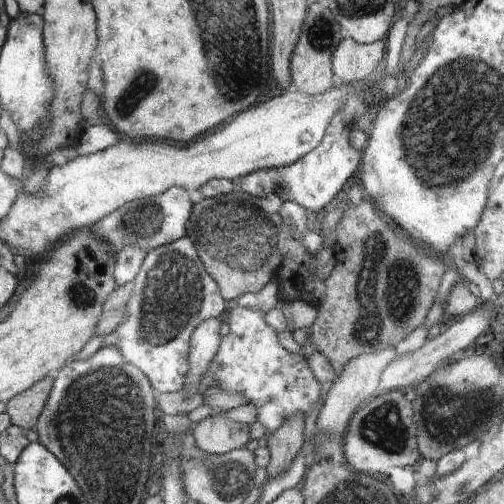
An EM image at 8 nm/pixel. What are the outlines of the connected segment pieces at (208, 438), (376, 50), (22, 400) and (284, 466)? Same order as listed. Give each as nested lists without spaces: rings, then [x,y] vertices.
[[[224,412],[215,413],[194,424],[190,434],[194,446],[212,456],[244,449],[251,437],[250,425],[234,422]]]
[[[344,38],[331,58],[332,73],[337,82],[353,84],[366,80],[384,58],[386,46],[386,39],[362,45],[352,38]]]
[[[53,375],[38,382],[31,392],[22,393],[8,403],[7,413],[12,425],[24,430],[35,429],[38,418],[46,406],[54,382]]]
[[[302,412],[294,414],[286,418],[272,434],[268,434],[267,448],[270,452],[270,463],[266,468],[268,479],[284,474],[290,468],[298,450],[305,444],[305,418]]]

